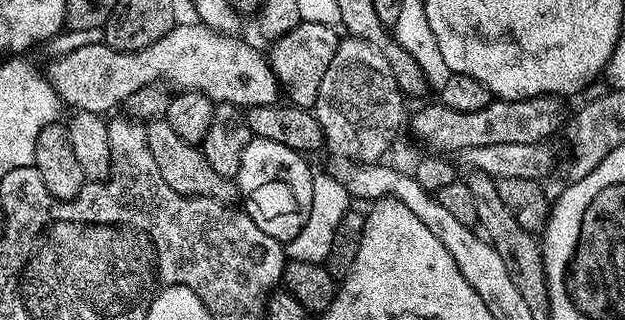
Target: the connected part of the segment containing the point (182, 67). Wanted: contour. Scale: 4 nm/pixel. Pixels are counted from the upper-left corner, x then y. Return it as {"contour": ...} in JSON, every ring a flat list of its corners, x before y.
{"contour":[[192,22,192,24,176,23,157,42,145,46,136,52,118,52,108,44,86,44,80,48,72,47,71,52,59,56,45,71,45,79,51,84,68,109,80,112,98,112,107,114,110,108,122,105,129,98,129,94,141,90,141,86,149,86,158,82,172,80,179,90,189,92,204,92,210,100,221,104,238,104,240,109,246,110,253,106,265,106,276,103,277,81,272,73,268,59,258,52,251,44,246,44,235,34,225,32,212,32,205,25]]}

